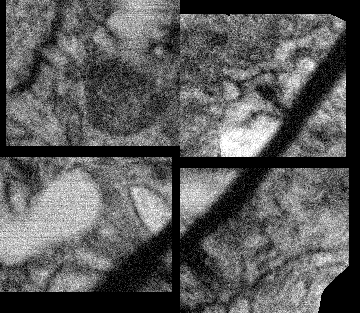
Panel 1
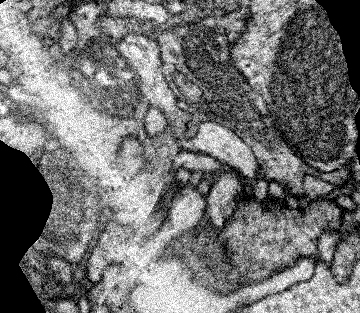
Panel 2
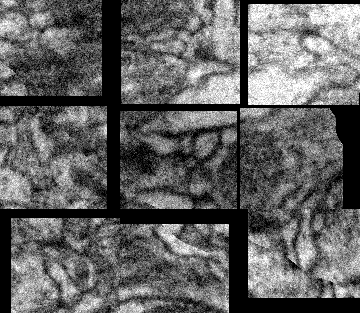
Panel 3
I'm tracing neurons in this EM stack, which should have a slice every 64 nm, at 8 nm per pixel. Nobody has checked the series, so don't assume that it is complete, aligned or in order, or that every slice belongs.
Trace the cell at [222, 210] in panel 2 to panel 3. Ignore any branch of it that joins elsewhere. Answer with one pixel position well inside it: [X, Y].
[206, 143]

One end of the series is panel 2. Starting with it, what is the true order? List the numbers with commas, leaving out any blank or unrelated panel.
2, 1, 3

